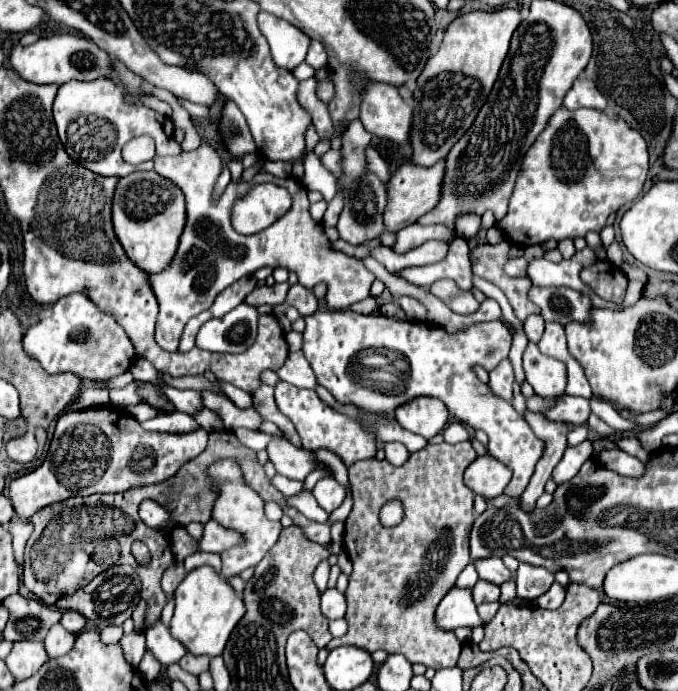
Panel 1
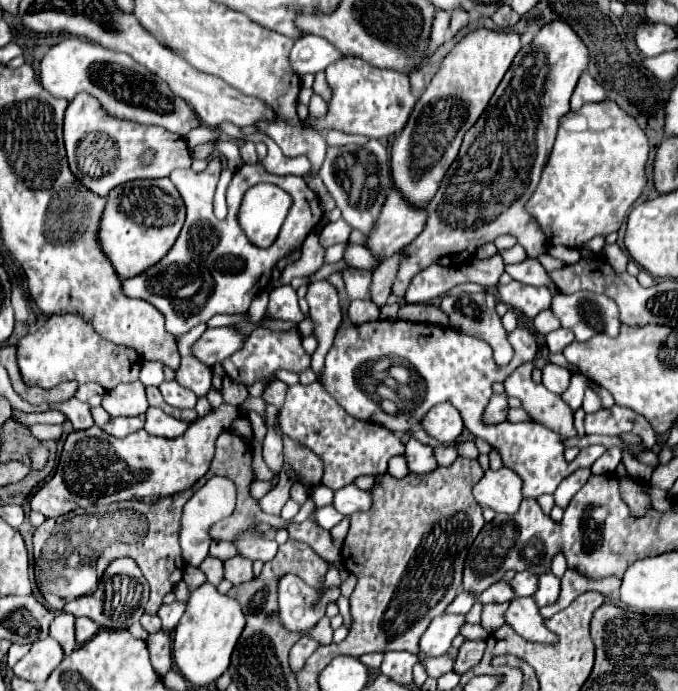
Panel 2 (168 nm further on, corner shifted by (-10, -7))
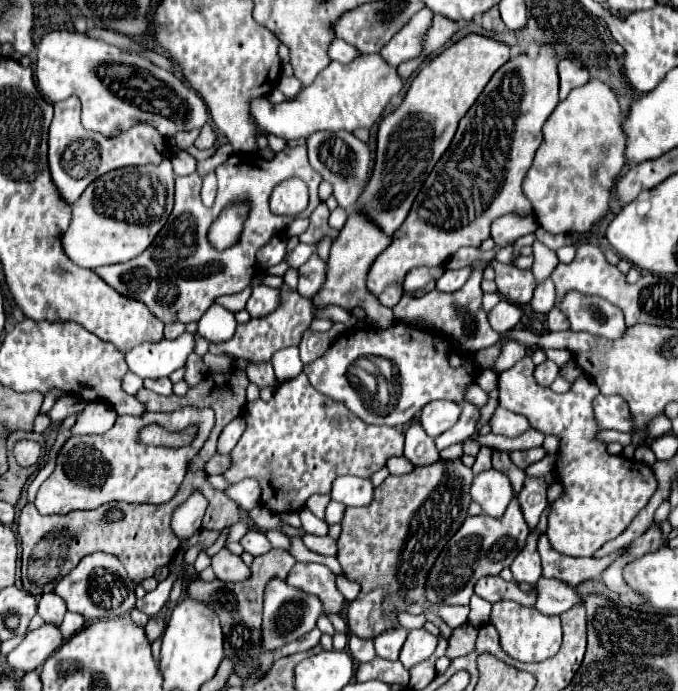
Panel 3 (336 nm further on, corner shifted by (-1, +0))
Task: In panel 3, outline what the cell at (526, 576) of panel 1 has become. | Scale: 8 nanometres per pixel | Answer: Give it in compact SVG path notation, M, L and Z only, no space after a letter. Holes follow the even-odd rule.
M542 577L538 581L536 589L538 589L536 609L542 609L542 613L560 615L560 613L572 609L574 605L582 605L584 603L584 599L570 585L562 583L558 579Z

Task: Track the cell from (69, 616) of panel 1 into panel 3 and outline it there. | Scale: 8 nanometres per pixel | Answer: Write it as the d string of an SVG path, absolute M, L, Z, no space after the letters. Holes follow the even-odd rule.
M66 613L64 621L62 621L62 625L60 625L64 639L70 639L70 637L72 637L74 633L78 633L84 625L86 625L86 619L84 619L84 617L80 617L78 613Z

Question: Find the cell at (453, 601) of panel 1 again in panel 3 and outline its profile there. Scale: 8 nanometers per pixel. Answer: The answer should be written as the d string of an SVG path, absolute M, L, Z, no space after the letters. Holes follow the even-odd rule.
M412 629L408 633L408 639L406 639L402 651L400 651L402 665L406 669L410 669L410 667L414 667L414 665L430 659L432 653L434 653L434 649L436 649L436 643L438 643L436 635L424 631L424 629Z

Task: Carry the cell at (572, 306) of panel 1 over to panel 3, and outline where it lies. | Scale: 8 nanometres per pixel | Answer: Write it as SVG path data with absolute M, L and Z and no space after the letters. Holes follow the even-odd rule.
M568 293L560 305L570 319L572 331L586 331L606 339L620 339L626 331L624 315L616 305L600 297L580 297L582 293Z

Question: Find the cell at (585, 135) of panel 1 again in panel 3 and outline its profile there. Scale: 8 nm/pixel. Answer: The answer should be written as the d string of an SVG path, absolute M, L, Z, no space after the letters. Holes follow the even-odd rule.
M598 79L576 87L558 103L544 125L544 141L522 187L540 227L550 233L586 233L606 215L614 179L624 167L626 137L620 121L614 91Z

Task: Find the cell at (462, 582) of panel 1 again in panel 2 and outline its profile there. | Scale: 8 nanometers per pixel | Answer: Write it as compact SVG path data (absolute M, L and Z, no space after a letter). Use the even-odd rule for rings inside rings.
M463 590L463 592L457 596L457 600L449 604L449 608L447 608L445 612L463 612L463 614L467 614L467 612L473 608L475 602L477 602L477 596L469 596L469 592Z

